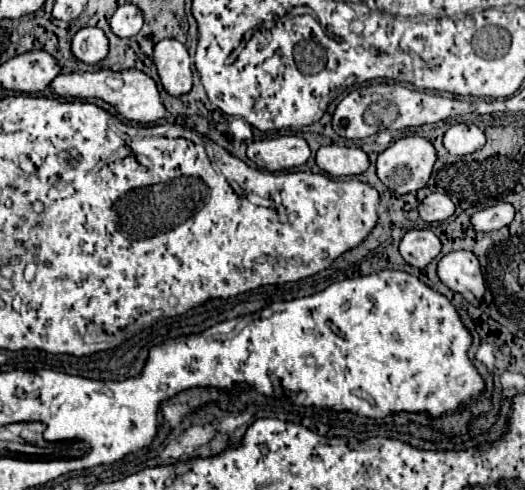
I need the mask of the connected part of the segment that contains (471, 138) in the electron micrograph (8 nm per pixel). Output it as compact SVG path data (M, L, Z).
M453 124L443 136L443 144L453 156L473 154L475 150L485 146L485 134L475 124Z

